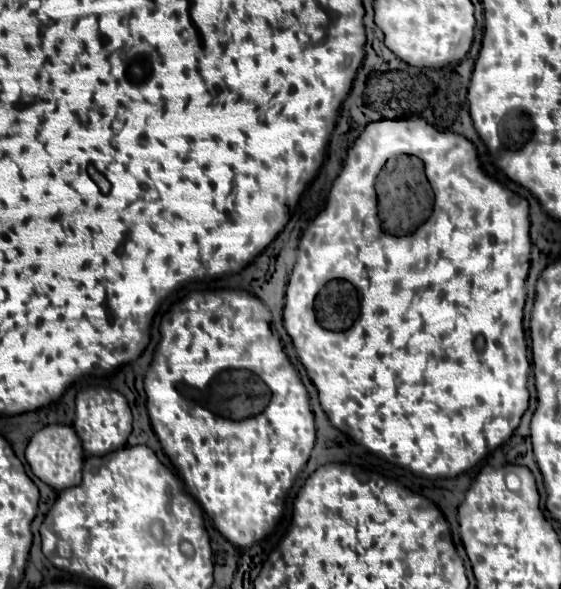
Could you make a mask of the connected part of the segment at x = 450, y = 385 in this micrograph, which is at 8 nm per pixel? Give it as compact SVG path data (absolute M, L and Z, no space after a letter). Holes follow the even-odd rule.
M421 117L413 119L381 119L375 123L367 123L367 127L361 131L359 139L355 139L353 147L347 151L347 157L343 161L343 169L333 181L329 189L329 201L325 209L313 219L313 223L305 229L299 247L297 247L297 261L293 267L293 273L287 283L285 293L285 309L283 309L283 321L289 337L293 339L293 345L297 349L297 355L301 363L307 369L309 379L319 391L319 403L329 417L329 421L349 435L359 445L367 447L369 451L377 453L379 457L385 457L391 463L397 463L401 467L407 467L409 471L425 477L457 477L465 473L467 469L475 467L489 451L500 447L505 443L511 433L517 429L521 415L527 409L529 403L529 391L527 391L527 375L529 375L529 359L527 359L527 343L523 333L523 305L525 305L525 277L529 271L529 253L531 253L531 239L529 239L529 203L527 199L511 193L507 187L497 183L495 179L487 177L477 161L478 155L469 139L463 135L451 133L451 131L439 131L433 125L429 125ZM395 155L417 155L423 159L427 179L435 191L435 211L431 213L431 219L423 223L415 233L395 239L395 235L387 235L383 227L379 227L379 211L375 211L375 175L381 171L383 163L389 157ZM341 279L351 281L361 298L359 319L353 323L353 327L345 331L331 331L323 328L315 316L314 301L317 293L329 281ZM477 335L483 335L487 339L487 345L483 351L477 351L473 347L473 339Z

